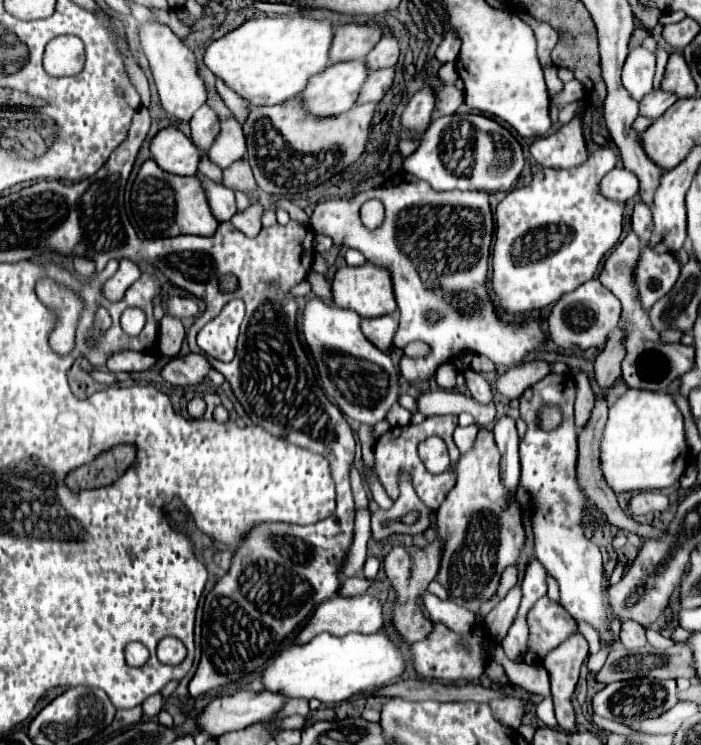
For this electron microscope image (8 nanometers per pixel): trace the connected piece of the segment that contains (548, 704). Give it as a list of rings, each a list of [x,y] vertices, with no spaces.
[[[546,695],[546,697],[542,699],[542,703],[536,707],[536,715],[538,715],[538,719],[540,719],[546,727],[552,727],[552,729],[558,727],[556,717],[554,717],[554,709],[552,709],[552,697],[550,697],[550,695]]]

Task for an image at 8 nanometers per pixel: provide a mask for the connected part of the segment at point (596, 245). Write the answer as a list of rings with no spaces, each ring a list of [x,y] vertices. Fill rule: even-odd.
[[[600,147],[598,151],[590,153],[586,163],[582,165],[576,165],[576,167],[570,167],[570,169],[540,169],[538,173],[534,173],[534,179],[530,185],[524,185],[524,187],[518,187],[518,189],[512,189],[496,207],[496,241],[494,241],[494,247],[492,247],[492,289],[494,289],[494,295],[500,299],[500,307],[506,311],[506,315],[524,315],[524,313],[530,313],[534,309],[542,309],[546,305],[552,305],[558,301],[560,295],[564,293],[570,293],[574,291],[576,287],[580,287],[582,283],[590,281],[596,277],[596,271],[602,263],[602,257],[618,243],[620,239],[620,233],[622,233],[622,211],[624,211],[624,203],[620,201],[614,201],[614,199],[608,199],[600,193],[600,181],[604,179],[606,173],[610,173],[614,167],[616,167],[616,161],[618,161],[618,155],[614,149],[610,147]]]

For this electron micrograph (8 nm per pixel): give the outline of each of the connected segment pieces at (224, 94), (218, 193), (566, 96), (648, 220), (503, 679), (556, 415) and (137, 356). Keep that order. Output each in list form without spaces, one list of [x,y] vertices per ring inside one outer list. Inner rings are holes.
[[[216,79],[216,91],[222,97],[222,101],[226,103],[226,107],[234,113],[234,117],[242,123],[244,117],[248,115],[248,101],[242,99],[240,95],[236,95],[222,79]]]
[[[198,175],[206,193],[208,193],[208,203],[210,209],[214,213],[214,217],[218,221],[230,221],[232,215],[236,213],[236,199],[234,199],[234,191],[224,187],[224,185],[216,185],[214,181],[208,181],[204,175]]]
[[[572,79],[572,81],[568,81],[568,83],[564,85],[562,93],[560,93],[560,95],[554,99],[554,103],[556,103],[558,107],[562,107],[562,105],[572,103],[572,101],[582,99],[582,97],[584,97],[584,89],[580,87],[580,83],[578,83],[576,79]]]
[[[638,201],[638,203],[634,205],[632,229],[634,229],[634,233],[640,237],[642,243],[648,241],[648,237],[650,237],[650,229],[652,229],[652,215],[650,215],[648,205],[644,205],[642,201]]]
[[[494,661],[486,667],[486,673],[488,673],[488,677],[490,677],[492,681],[496,681],[496,683],[500,683],[500,685],[508,685],[508,683],[510,683],[508,677],[504,675],[504,669],[502,669],[498,663],[494,663]]]
[[[544,407],[540,415],[540,423],[544,429],[554,429],[560,423],[560,411],[556,407]]]
[[[134,351],[118,353],[116,357],[108,359],[106,367],[112,373],[118,373],[118,371],[144,371],[144,353],[134,353]]]

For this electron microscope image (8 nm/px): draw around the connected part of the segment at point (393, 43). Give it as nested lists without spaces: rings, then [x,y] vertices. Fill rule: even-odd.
[[[384,35],[380,43],[366,55],[370,69],[382,69],[382,67],[394,67],[400,57],[400,43],[394,35]]]

